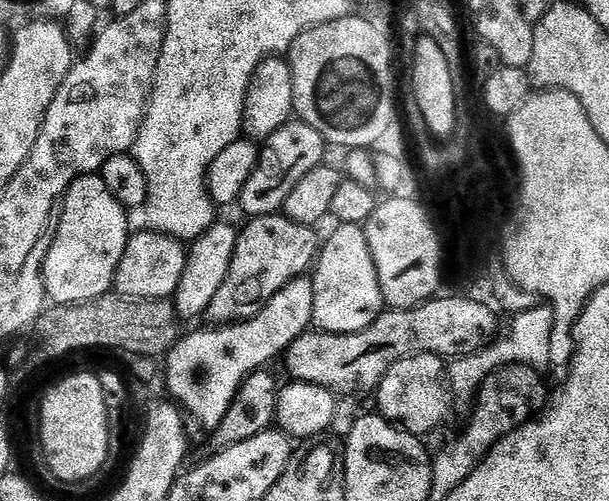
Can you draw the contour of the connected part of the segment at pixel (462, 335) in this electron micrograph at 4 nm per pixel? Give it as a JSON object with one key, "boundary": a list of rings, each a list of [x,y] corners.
{"boundary":[[[454,295],[451,299],[442,299],[443,297],[435,297],[430,299],[427,303],[422,303],[418,307],[400,307],[397,309],[383,310],[376,322],[368,329],[357,331],[356,333],[332,333],[331,331],[324,331],[321,329],[311,329],[306,334],[296,337],[296,341],[292,341],[292,345],[284,352],[284,360],[286,359],[286,371],[290,374],[289,378],[295,383],[311,383],[312,385],[320,385],[324,389],[334,392],[335,396],[343,397],[342,395],[354,395],[357,391],[370,391],[370,393],[377,392],[378,386],[382,384],[382,378],[388,373],[388,369],[392,369],[392,365],[396,365],[396,361],[404,361],[413,355],[439,355],[441,359],[447,361],[467,359],[470,355],[476,355],[494,343],[499,338],[500,330],[498,331],[498,321],[500,315],[488,309],[487,305],[478,305],[475,301]]]}

